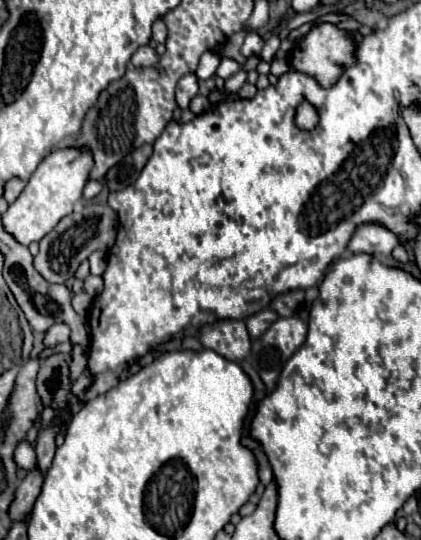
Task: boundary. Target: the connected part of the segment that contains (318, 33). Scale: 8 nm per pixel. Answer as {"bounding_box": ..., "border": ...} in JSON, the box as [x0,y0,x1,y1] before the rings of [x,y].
{"bounding_box":[291,24,355,88],"border":[[[321,24],[317,28],[311,28],[305,38],[293,46],[291,64],[295,70],[313,76],[321,86],[327,88],[341,76],[343,66],[355,64],[355,40],[333,24]]]}

